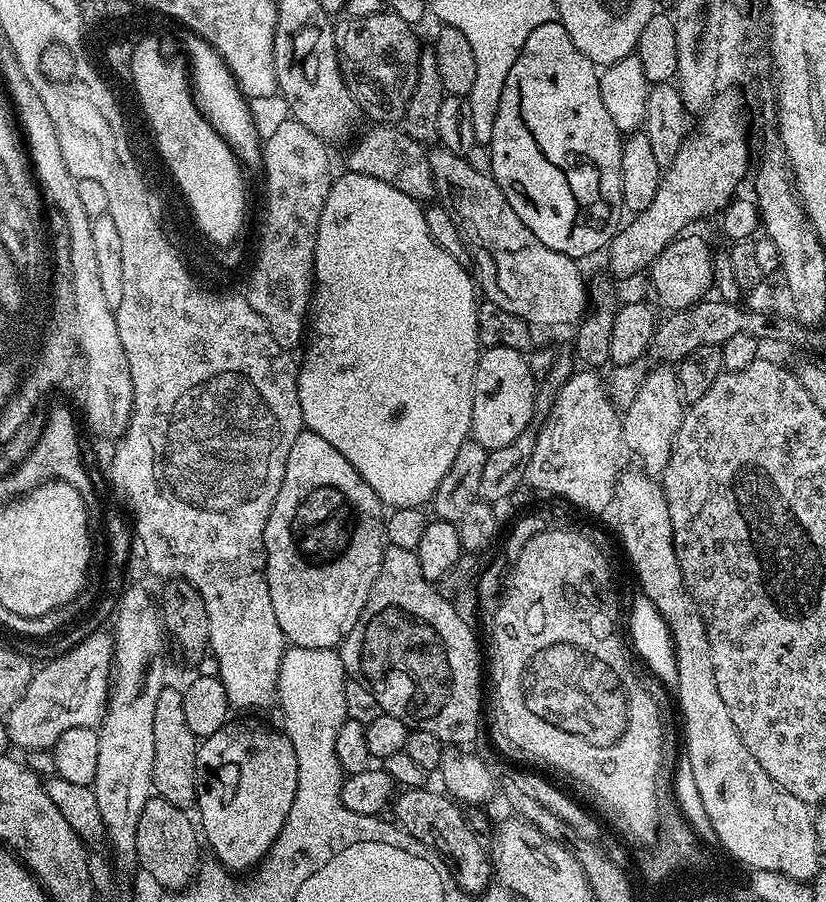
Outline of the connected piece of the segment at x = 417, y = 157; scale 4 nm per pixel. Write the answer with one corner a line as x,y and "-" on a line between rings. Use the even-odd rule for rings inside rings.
375,125
359,141
355,141
347,171
366,174
402,190
417,202
428,202
436,196
434,174
430,170
427,149
403,130
391,125
-
396,128
396,129
395,129

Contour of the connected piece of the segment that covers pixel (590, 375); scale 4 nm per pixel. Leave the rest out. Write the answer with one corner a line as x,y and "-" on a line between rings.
576,370
553,398
552,408
536,432
536,445
526,463
528,480
540,492
569,500
584,512
604,512
613,507
616,490
618,409
595,371

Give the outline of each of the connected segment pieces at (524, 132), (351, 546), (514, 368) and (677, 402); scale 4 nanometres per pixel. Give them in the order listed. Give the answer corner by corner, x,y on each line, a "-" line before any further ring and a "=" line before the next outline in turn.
556,20
546,22
538,26
538,30
530,30
514,66
510,66
510,74
506,74
506,82
502,86
502,98
498,102
498,114
494,118
494,134
492,135
491,151
491,171
490,175
496,184
506,194
506,202
522,218
522,222
542,242
542,246
550,246
550,250
558,250
558,254
571,256
573,260
583,261
583,256
592,256
595,252
603,253
607,249
608,243
616,235
621,227
620,212
624,208
622,198
622,134
614,126
614,121
610,119
606,106
602,106
602,94
600,93
600,78
597,65
593,64
578,46
574,46
570,34
=
307,430
300,432
294,438
294,446
290,446
290,458
286,458
286,474
282,478
282,490
278,490
278,498
270,510
270,518
264,531
264,567
268,574
268,589
270,590
270,606
274,606
274,618
278,618
278,626
282,630
285,641
297,648
331,648
344,643
344,639
354,630
358,618
368,601
370,590
380,573
382,558
386,547
386,508
380,503
378,494
366,486
366,482
350,466
346,458
326,438
=
494,346
484,348
474,374
474,410
472,411
471,439
476,440
486,449
496,449
508,446
523,432
529,431
528,424
536,412
536,394
538,389
537,377
532,374
528,365
527,355
519,348
=
657,363
657,368
649,367
644,380
634,394
634,402
622,416
622,444
640,459
643,471
653,478
663,477
666,462
670,462
672,443
680,429
686,411
686,401
680,394
675,367
667,363

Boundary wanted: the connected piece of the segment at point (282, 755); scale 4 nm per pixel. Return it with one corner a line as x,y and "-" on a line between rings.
229,722
214,734
203,737
202,743
196,749
196,766
196,804
200,808
198,824
207,847
209,844
216,854
215,859
233,873
244,874
255,869
268,855
290,814
292,794
298,786
298,758
294,754
294,746
283,731
276,729
275,732
274,729
263,728
260,724

